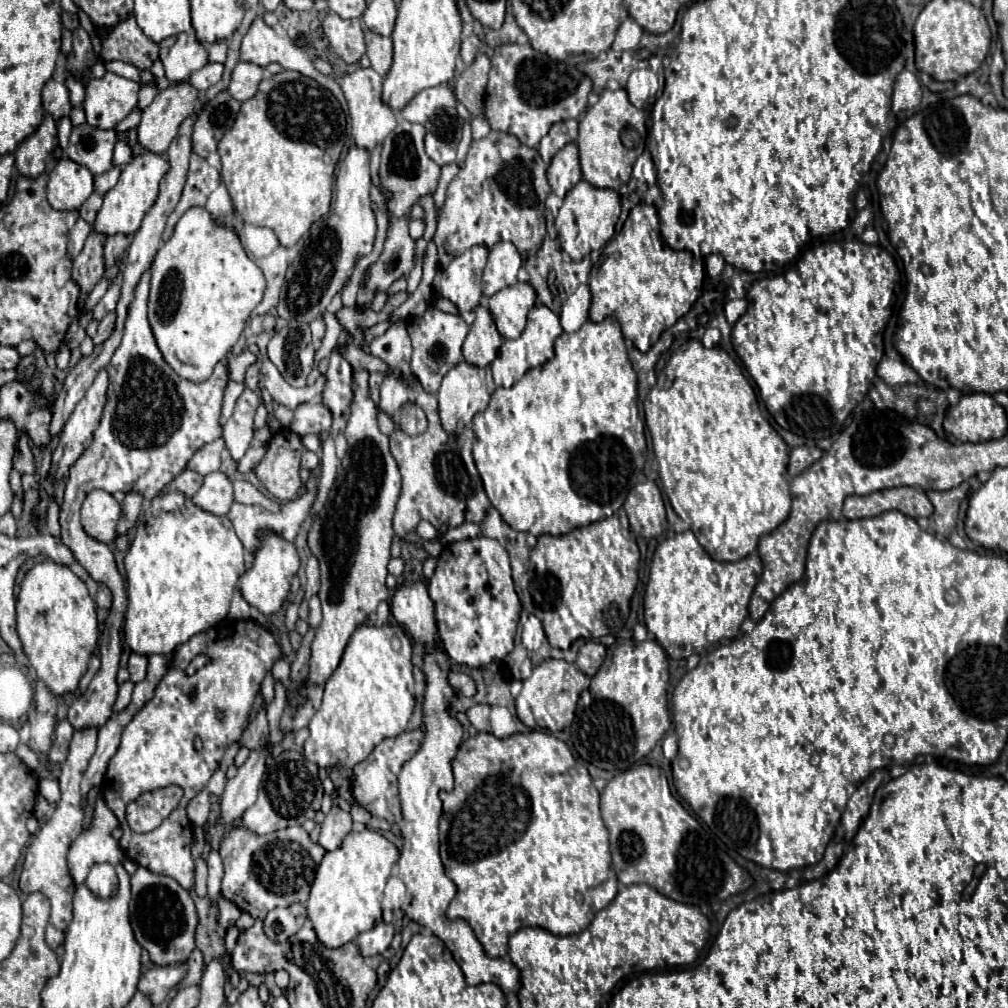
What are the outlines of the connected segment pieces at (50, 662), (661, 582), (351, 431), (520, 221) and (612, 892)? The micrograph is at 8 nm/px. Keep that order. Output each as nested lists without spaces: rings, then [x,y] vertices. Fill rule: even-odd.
[[[53,561],[35,565],[25,575],[17,597],[17,635],[43,685],[55,697],[73,693],[79,679],[85,675],[89,657],[93,655],[99,639],[95,603],[89,597],[85,583],[65,565],[57,565]]]
[[[691,531],[679,533],[663,541],[653,555],[649,583],[643,599],[647,629],[655,635],[655,639],[661,643],[671,659],[687,659],[689,655],[699,653],[709,645],[715,645],[719,639],[732,639],[738,634],[741,621],[749,617],[749,599],[761,579],[761,573],[763,563],[759,553],[751,553],[749,557],[735,563],[717,563],[705,553],[705,549],[699,545]]]
[[[353,371],[353,385],[355,391],[345,429],[349,449],[341,459],[329,499],[309,531],[309,549],[319,557],[321,565],[319,599],[323,607],[323,621],[315,629],[309,677],[305,679],[313,681],[313,685],[325,685],[337,669],[353,631],[389,597],[385,577],[395,535],[391,517],[401,495],[401,473],[391,455],[389,437],[377,425],[377,405],[369,391],[369,371]]]
[[[491,131],[487,137],[473,141],[465,165],[447,187],[447,199],[437,221],[433,241],[437,243],[439,265],[447,267],[453,257],[461,255],[473,245],[485,245],[487,249],[491,249],[497,241],[511,241],[521,255],[533,257],[533,253],[539,251],[545,239],[545,199],[549,191],[551,187],[545,177],[545,165],[537,149],[525,147],[521,145],[521,141],[517,141],[517,137],[499,131]]]
[[[547,731],[515,733],[507,739],[497,739],[491,733],[477,733],[459,745],[457,757],[453,759],[453,773],[455,773],[455,789],[451,793],[445,793],[445,791],[441,793],[443,815],[439,819],[441,861],[445,867],[445,875],[457,885],[457,895],[447,909],[447,917],[467,921],[489,957],[505,957],[507,939],[517,929],[523,929],[523,927],[541,927],[541,929],[551,931],[553,935],[573,935],[573,933],[585,931],[591,925],[595,913],[599,913],[613,901],[613,897],[617,895],[619,883],[617,883],[617,875],[611,867],[609,833],[603,825],[601,811],[599,811],[599,791],[593,787],[593,779],[591,779],[589,771],[575,761],[569,747]]]

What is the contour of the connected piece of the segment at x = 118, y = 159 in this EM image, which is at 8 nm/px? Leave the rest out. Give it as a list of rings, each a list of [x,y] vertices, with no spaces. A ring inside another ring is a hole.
[[[119,139],[115,145],[115,155],[113,155],[113,163],[115,165],[125,165],[131,161],[131,147],[125,139]]]

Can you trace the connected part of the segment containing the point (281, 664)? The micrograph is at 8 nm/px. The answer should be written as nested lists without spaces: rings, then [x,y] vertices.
[[[279,659],[279,661],[273,665],[271,673],[273,673],[275,679],[281,679],[283,683],[289,685],[289,663],[287,663],[285,659]]]

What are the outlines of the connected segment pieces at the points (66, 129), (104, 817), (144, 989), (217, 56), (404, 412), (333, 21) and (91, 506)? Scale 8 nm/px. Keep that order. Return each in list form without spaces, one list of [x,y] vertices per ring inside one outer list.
[[[68,116],[61,118],[57,124],[57,127],[59,146],[65,150],[69,144],[69,137],[73,127],[70,118]]]
[[[97,795],[91,825],[73,841],[67,861],[73,881],[85,883],[89,871],[97,863],[111,863],[117,865],[123,859],[121,847],[117,845],[117,839],[113,837],[113,829],[117,829],[117,817],[109,813],[109,807],[105,805],[105,799]]]
[[[179,963],[179,965],[165,965],[165,967],[153,967],[147,973],[141,975],[137,989],[145,995],[149,995],[151,1003],[157,1007],[167,991],[177,985],[183,977],[187,975],[187,965]]]
[[[227,39],[225,41],[215,41],[213,45],[207,45],[207,51],[209,51],[209,61],[223,63],[225,55],[227,55]]]
[[[415,403],[401,405],[401,409],[393,413],[393,423],[395,423],[395,429],[405,431],[407,435],[419,435],[427,429],[427,417],[423,409],[417,407]]]
[[[329,13],[323,19],[323,31],[333,47],[333,51],[345,63],[357,63],[365,53],[363,29],[359,19],[343,19],[337,13]]]
[[[91,491],[81,507],[81,525],[85,533],[105,545],[113,545],[117,537],[117,521],[121,505],[107,491]]]

